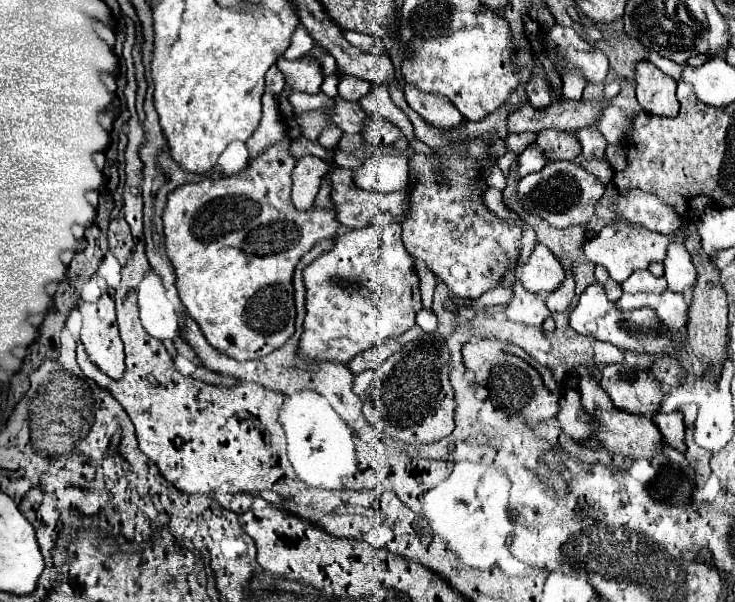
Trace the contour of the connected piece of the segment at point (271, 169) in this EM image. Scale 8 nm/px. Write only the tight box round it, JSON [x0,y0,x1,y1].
[163,145,339,361]

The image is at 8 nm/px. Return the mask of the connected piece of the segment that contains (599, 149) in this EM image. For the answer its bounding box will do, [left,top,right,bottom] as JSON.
[575,127,605,161]

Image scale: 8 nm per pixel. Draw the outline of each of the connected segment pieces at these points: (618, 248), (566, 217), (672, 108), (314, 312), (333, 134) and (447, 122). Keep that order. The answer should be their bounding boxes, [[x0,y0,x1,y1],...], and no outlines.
[[583,223,675,283],[517,161,605,229],[635,61,679,117],[297,213,423,365],[318,125,341,151],[405,87,465,131]]

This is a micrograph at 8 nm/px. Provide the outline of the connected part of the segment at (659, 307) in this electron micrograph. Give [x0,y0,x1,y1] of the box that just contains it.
[617,291,687,333]

